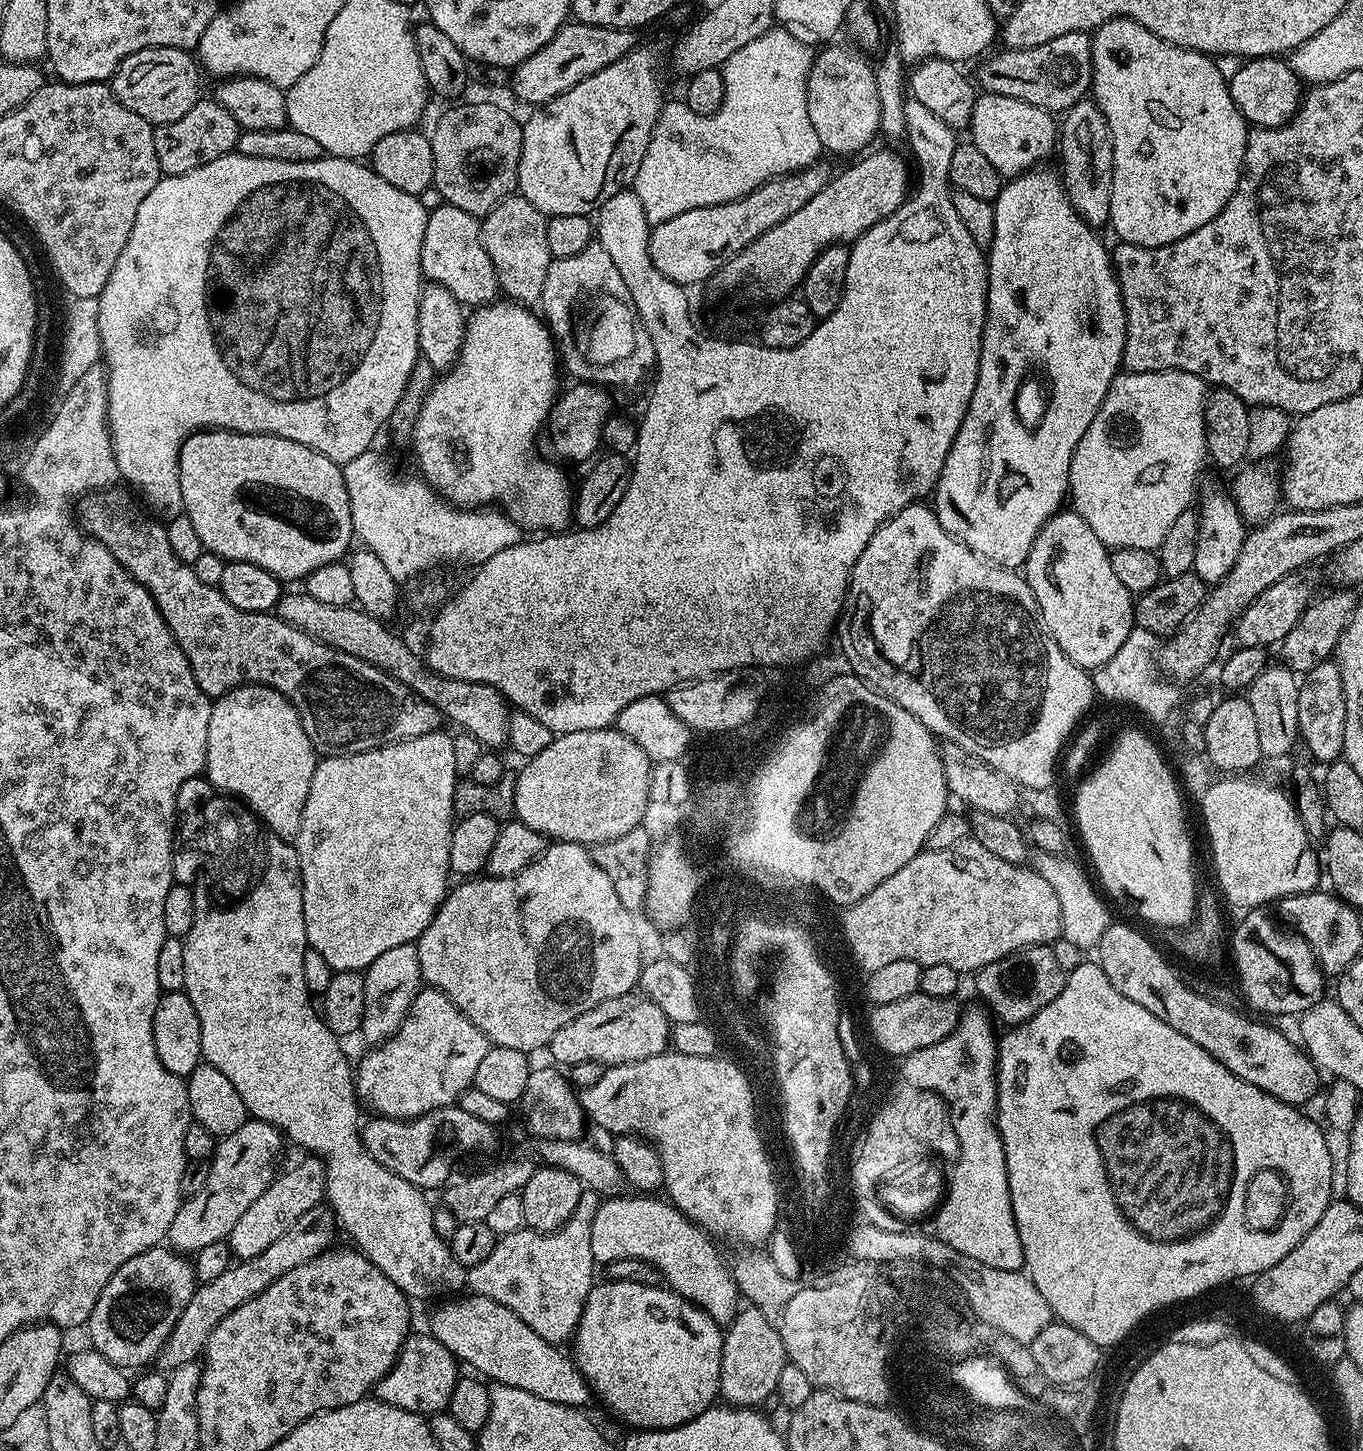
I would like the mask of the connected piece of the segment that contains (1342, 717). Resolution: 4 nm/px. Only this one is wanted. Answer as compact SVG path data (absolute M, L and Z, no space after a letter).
M1335 659L1324 660L1314 670L1303 673L1298 690L1298 726L1300 740L1308 743L1308 752L1327 766L1341 759L1346 734L1346 694L1340 677L1340 666Z

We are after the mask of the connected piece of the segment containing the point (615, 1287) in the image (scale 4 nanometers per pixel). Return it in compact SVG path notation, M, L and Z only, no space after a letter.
M608 1280L604 1284L597 1283L590 1290L588 1301L584 1307L582 1318L576 1327L574 1345L574 1359L580 1373L586 1378L586 1382L592 1388L595 1399L601 1400L618 1419L632 1430L655 1430L658 1428L677 1428L702 1414L708 1408L717 1403L720 1396L720 1371L722 1370L722 1346L724 1345L724 1332L721 1325L714 1322L706 1313L692 1304L686 1298L682 1298L677 1292L667 1286L655 1288L654 1286L638 1286L638 1282L618 1282Z

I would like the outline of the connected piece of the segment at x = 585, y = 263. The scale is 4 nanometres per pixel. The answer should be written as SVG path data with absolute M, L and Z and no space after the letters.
M599 242L588 244L586 250L582 250L582 254L570 254L570 258L553 260L552 265L546 270L546 286L542 286L542 298L539 307L544 308L542 316L548 325L549 332L552 333L552 339L556 341L556 350L562 357L563 367L565 364L568 367L569 374L576 376L572 378L577 381L586 384L599 384L601 388L617 390L616 388L632 388L635 384L642 383L644 372L651 373L653 371L656 362L654 342L650 342L650 334L646 334L646 326L634 306L634 298L630 298L630 290L626 290L626 282L622 278L622 274L618 274L618 269L614 266L614 258L610 258L610 254L606 254L606 250L602 250Z

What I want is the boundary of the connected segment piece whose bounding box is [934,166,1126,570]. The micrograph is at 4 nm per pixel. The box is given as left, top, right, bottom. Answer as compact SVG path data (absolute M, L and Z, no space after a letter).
M1037 166L1030 172L1024 173L1022 176L1013 176L1001 188L998 198L994 202L994 238L992 243L986 249L986 259L988 262L988 316L984 319L984 333L982 334L982 350L980 351L980 369L978 370L978 382L974 386L974 394L970 398L970 406L966 410L966 414L962 418L962 426L958 426L958 434L954 438L954 442L950 446L950 450L946 454L946 462L942 462L942 474L938 478L934 489L934 511L938 522L942 522L942 530L946 530L956 540L961 540L963 544L970 550L980 553L985 560L991 564L998 564L1002 568L1019 569L1026 562L1026 558L1030 554L1030 546L1034 546L1034 538L1042 530L1042 526L1054 513L1061 511L1063 502L1069 495L1068 490L1068 475L1070 474L1070 462L1074 450L1078 446L1078 442L1082 442L1082 434L1086 434L1086 430L1090 430L1090 422L1094 422L1094 414L1098 414L1098 410L1102 406L1102 402L1106 398L1106 390L1110 390L1112 379L1121 371L1124 361L1124 343L1126 342L1126 314L1124 313L1124 303L1122 302L1122 294L1120 293L1120 283L1116 280L1116 271L1112 269L1112 257L1110 255L1109 245L1104 245L1100 241L1101 233L1097 229L1092 228L1084 221L1084 219L1076 213L1074 206L1068 200L1067 194L1064 193L1064 186L1061 177L1055 171L1047 172L1044 166Z

